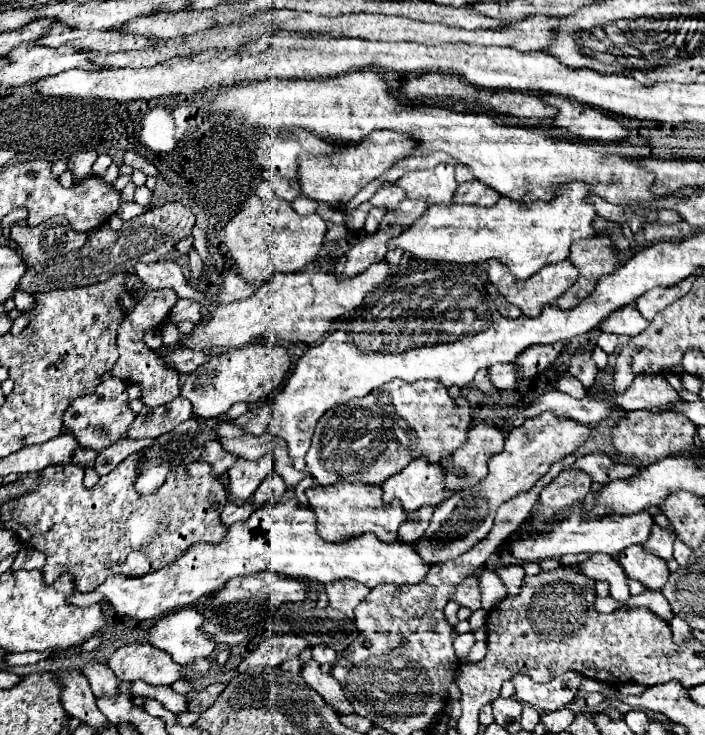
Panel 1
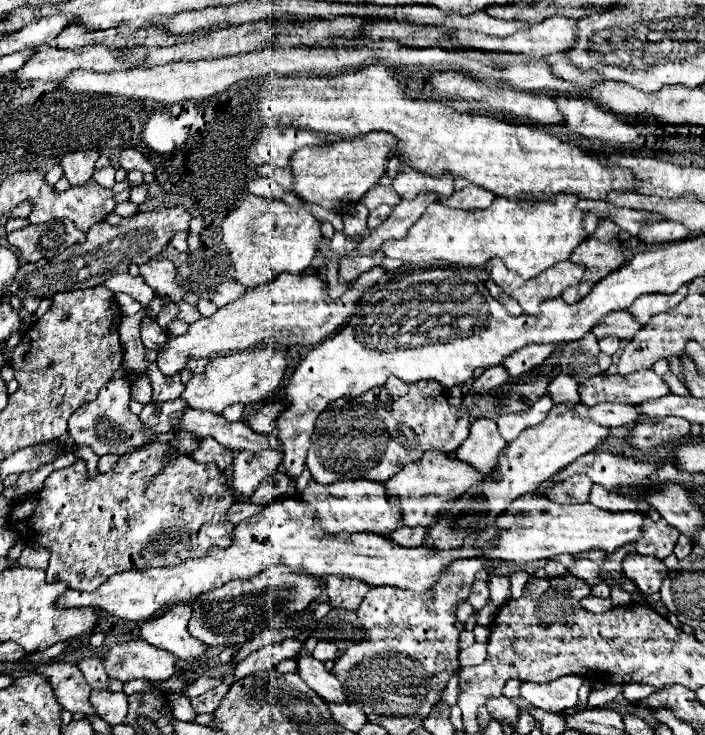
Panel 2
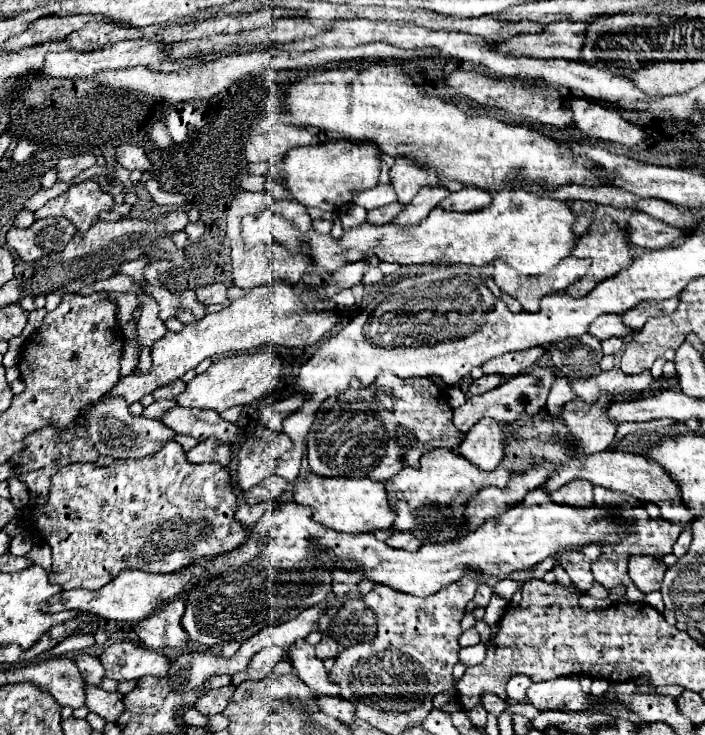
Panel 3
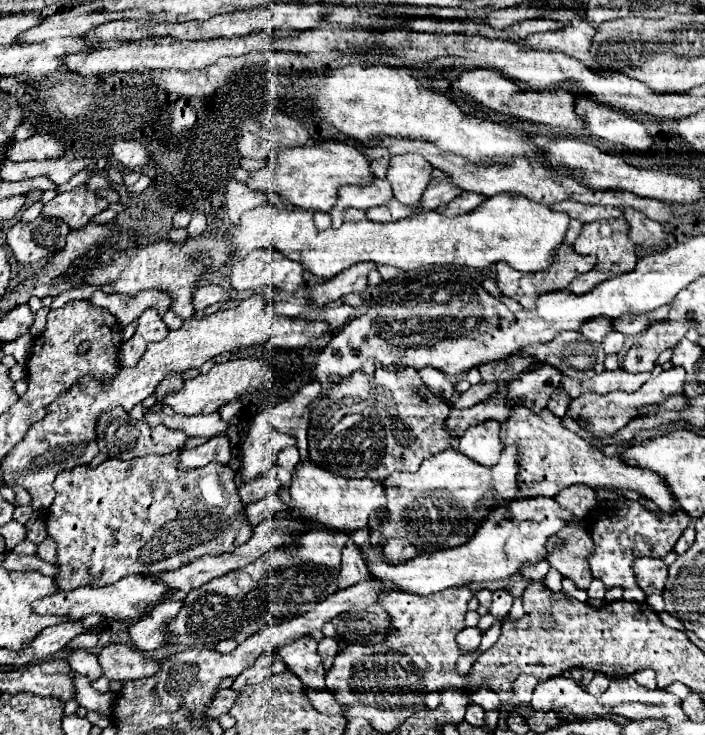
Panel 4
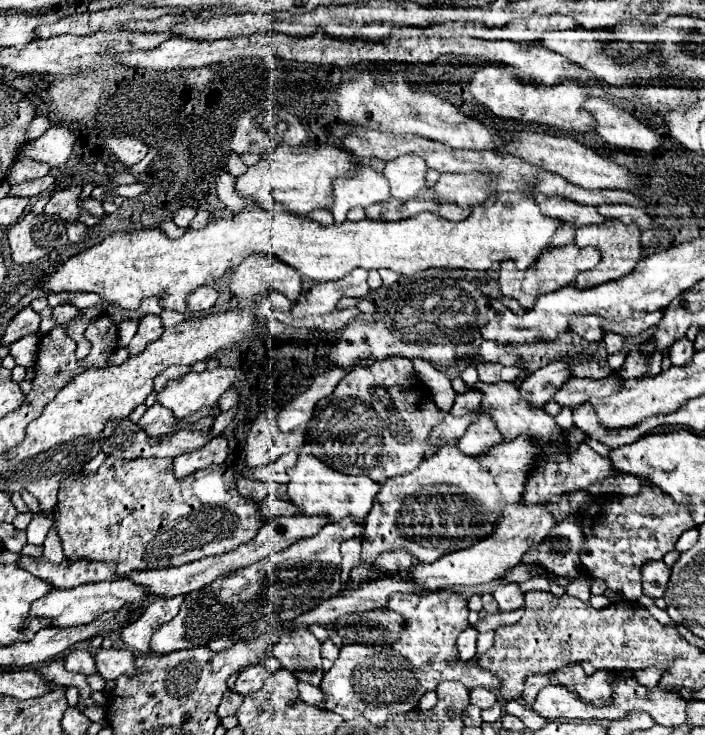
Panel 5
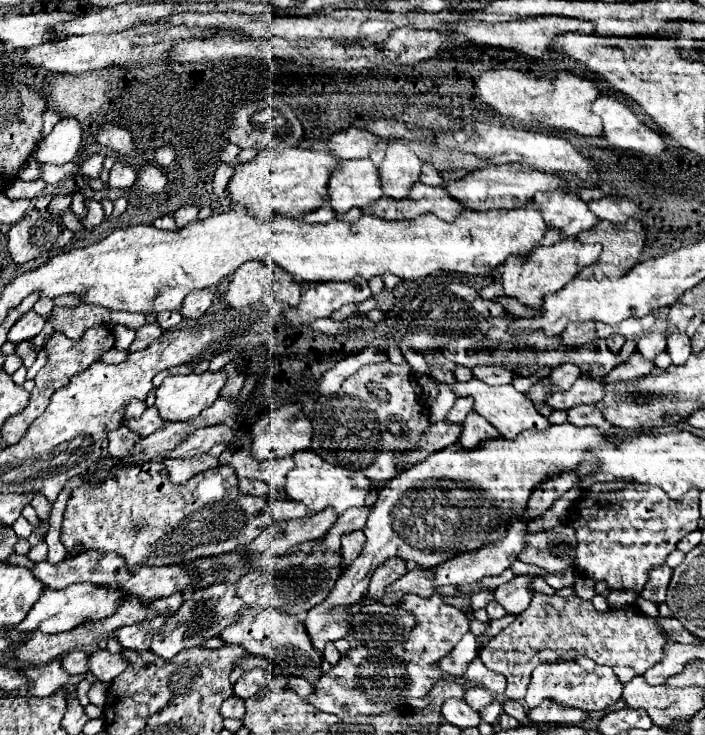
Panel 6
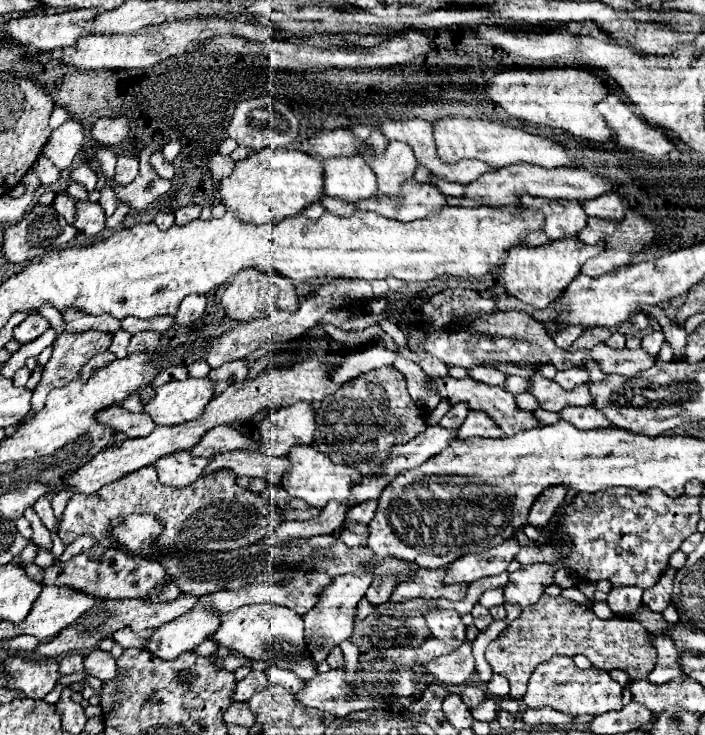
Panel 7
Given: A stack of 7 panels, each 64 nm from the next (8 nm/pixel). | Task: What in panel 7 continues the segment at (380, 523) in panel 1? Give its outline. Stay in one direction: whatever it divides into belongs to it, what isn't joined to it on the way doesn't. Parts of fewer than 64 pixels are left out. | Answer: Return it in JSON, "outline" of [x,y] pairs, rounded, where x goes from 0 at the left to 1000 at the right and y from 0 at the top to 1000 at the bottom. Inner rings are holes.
{"outline":[[[426,607],[414,610],[409,618],[411,637],[403,645],[403,661],[414,678],[428,678],[445,691],[460,691],[468,680],[488,680],[494,678],[499,661],[511,656],[513,645],[505,637],[496,637],[491,631],[474,631],[468,620],[451,615],[445,607]]]}

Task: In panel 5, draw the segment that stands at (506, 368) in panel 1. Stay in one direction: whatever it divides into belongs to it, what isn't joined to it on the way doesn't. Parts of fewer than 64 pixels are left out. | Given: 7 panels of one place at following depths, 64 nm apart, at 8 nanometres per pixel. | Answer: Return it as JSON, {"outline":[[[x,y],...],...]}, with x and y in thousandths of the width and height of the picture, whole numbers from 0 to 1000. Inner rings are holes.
{"outline":[[[667,531],[667,533],[658,533],[658,536],[647,539],[647,547],[644,547],[638,563],[658,566],[661,561],[678,558],[678,552],[681,552],[681,536],[672,536],[672,531]]]}

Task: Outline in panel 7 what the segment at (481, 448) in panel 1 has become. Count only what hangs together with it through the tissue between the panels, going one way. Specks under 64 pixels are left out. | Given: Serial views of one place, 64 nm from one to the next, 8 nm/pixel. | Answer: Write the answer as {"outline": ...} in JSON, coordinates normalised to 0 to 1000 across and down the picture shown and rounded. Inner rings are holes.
{"outline":[[[664,561],[661,574],[647,585],[647,593],[661,599],[661,596],[712,596],[715,590],[709,588],[706,577],[698,577],[692,563],[687,561]]]}

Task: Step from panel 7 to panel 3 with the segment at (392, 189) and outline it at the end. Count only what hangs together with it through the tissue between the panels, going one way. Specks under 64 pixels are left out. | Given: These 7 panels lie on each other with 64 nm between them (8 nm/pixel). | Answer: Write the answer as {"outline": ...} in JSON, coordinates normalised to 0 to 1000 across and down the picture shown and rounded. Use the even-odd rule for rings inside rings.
{"outline":[[[562,215],[553,229],[553,248],[565,264],[565,275],[582,278],[596,259],[596,226],[582,215]]]}

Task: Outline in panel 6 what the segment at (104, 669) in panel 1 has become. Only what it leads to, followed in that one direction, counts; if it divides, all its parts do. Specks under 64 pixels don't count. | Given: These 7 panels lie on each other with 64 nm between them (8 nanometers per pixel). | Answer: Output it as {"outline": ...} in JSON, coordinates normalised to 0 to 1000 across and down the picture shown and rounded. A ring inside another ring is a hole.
{"outline":[[[99,887],[88,895],[88,909],[96,914],[96,917],[122,917],[128,909],[125,909],[125,890],[122,887]]]}

